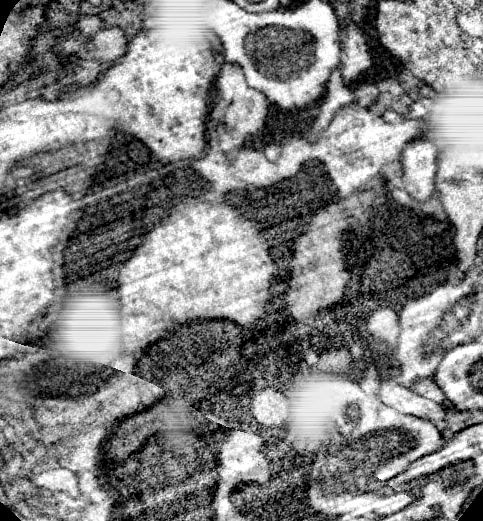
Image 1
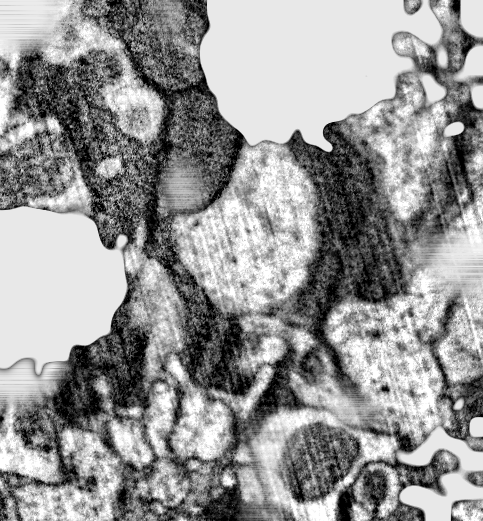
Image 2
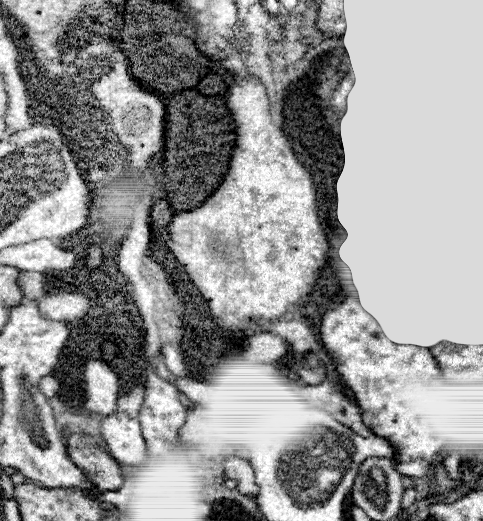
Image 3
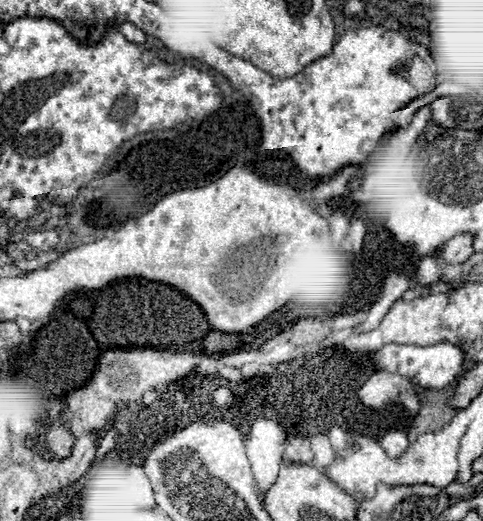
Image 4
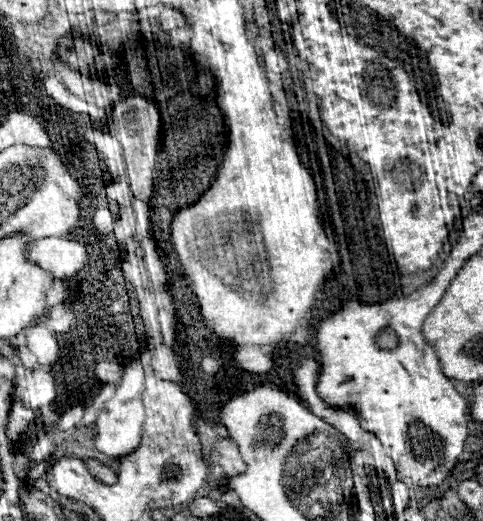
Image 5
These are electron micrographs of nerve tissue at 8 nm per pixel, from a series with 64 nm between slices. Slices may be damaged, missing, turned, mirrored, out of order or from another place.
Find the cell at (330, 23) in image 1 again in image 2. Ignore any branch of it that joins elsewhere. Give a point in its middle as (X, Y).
(293, 446)

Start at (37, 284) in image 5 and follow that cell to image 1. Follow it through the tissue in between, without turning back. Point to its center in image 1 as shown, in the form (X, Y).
(475, 376)

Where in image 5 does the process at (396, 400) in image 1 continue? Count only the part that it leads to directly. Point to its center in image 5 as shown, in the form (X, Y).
(61, 257)

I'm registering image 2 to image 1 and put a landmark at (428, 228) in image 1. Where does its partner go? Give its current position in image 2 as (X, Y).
(96, 405)

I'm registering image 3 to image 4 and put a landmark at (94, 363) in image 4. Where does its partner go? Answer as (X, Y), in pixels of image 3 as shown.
(149, 93)

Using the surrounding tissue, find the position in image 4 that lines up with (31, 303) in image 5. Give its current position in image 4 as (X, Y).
(313, 464)

